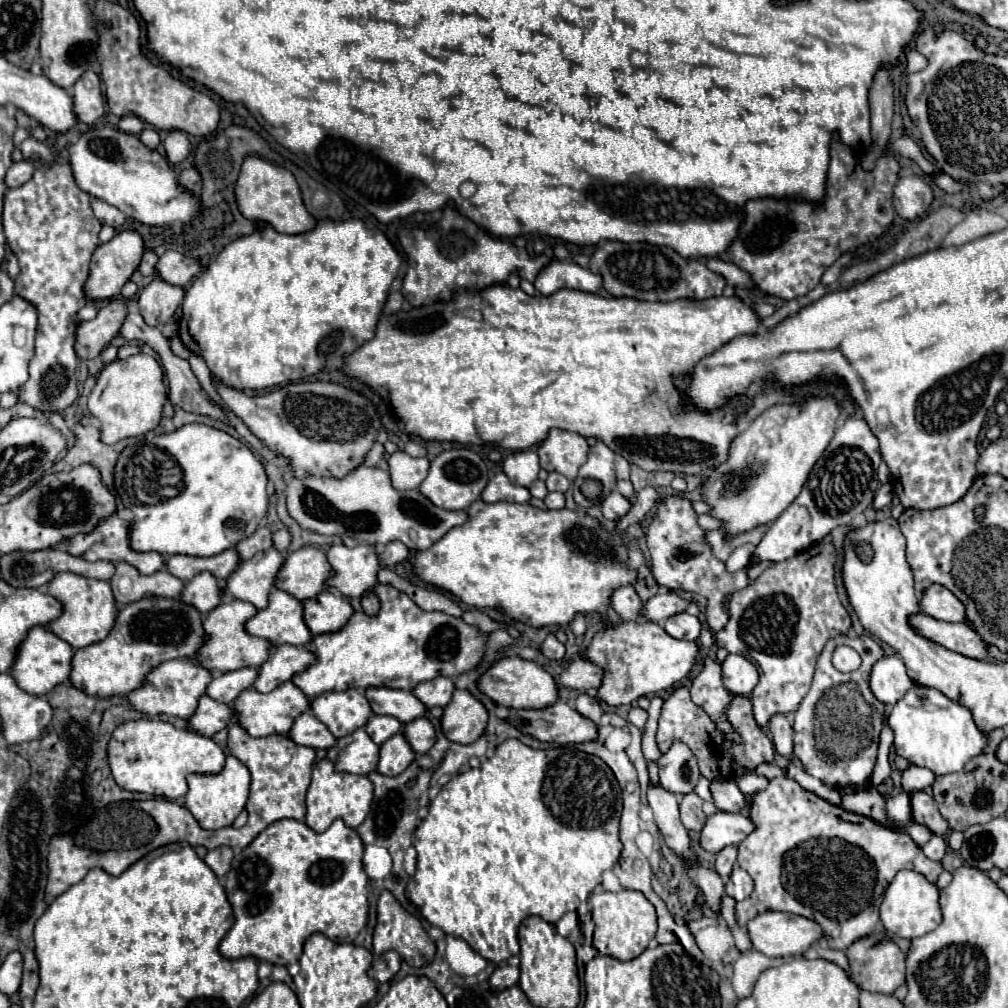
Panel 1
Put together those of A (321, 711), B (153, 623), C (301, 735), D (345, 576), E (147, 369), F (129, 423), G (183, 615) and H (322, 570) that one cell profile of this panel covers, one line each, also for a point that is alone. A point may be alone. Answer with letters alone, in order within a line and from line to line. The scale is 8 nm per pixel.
A
B G
C
D
E F
H

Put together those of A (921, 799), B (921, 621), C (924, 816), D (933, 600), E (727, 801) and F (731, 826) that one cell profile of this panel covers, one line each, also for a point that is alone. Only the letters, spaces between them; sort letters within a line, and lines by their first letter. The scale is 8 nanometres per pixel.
A C
B
D
E
F

